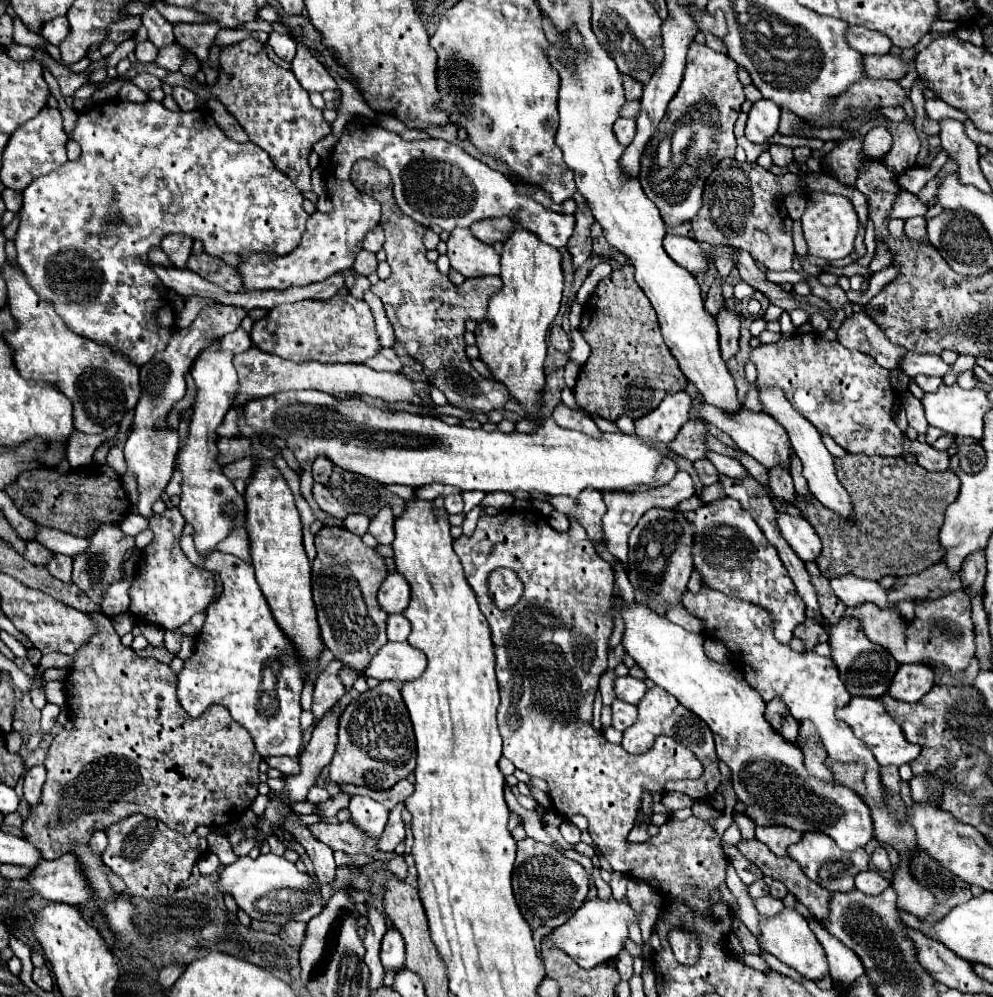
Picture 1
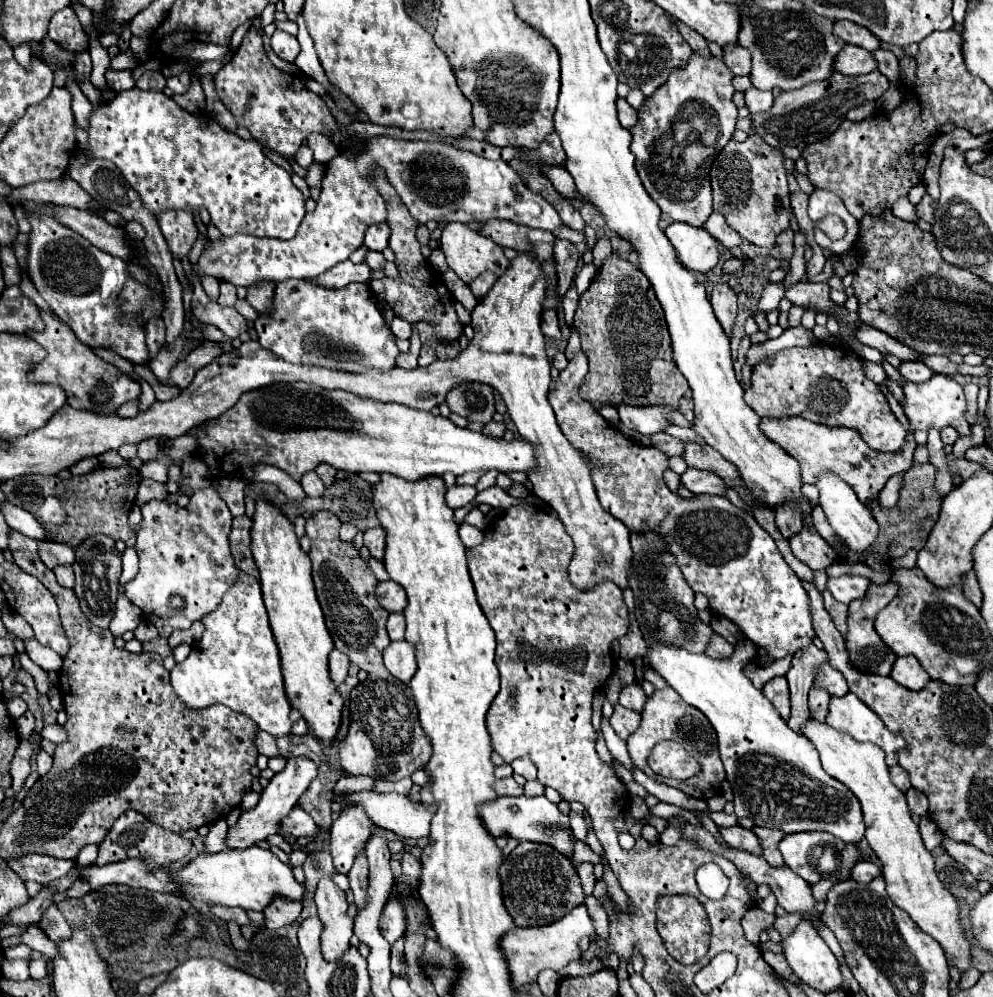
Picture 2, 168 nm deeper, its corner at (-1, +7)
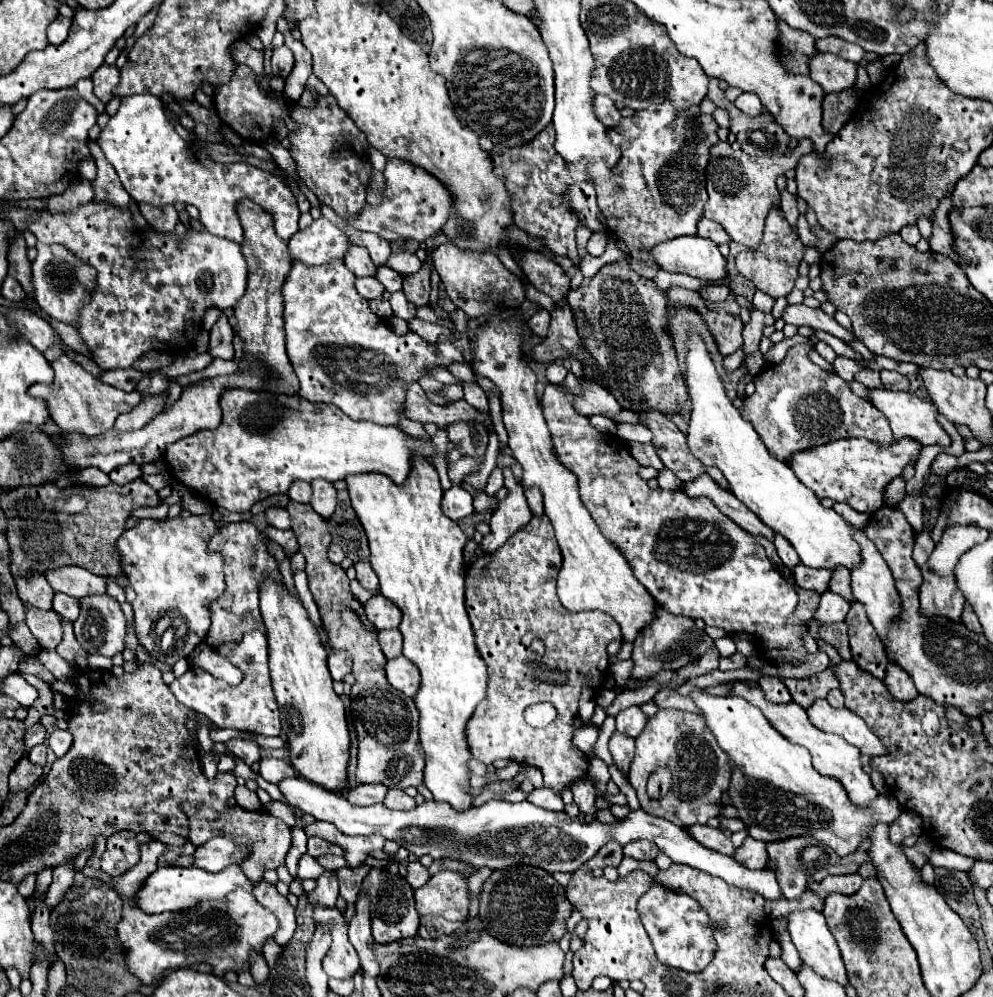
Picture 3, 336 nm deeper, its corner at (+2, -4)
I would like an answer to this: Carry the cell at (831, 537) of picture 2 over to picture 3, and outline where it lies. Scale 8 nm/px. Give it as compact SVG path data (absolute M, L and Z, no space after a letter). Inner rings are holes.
M837 567L833 571L833 577L831 577L831 585L829 589L841 597L845 597L847 601L853 601L853 595L851 595L851 585L849 585L849 569L847 567Z

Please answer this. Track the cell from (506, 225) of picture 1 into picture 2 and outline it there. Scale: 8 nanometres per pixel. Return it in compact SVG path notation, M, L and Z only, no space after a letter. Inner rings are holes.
M504 220L486 222L482 226L480 234L484 234L486 238L492 238L502 248L512 248L518 252L532 252L540 264L544 264L546 260L552 258L554 240L556 240L552 236L552 232L532 230L532 228L504 222Z

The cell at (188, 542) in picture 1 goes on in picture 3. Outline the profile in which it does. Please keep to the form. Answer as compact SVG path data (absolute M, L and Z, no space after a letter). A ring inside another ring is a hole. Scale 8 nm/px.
M249 631L243 635L243 641L239 643L223 643L217 645L217 653L225 659L229 659L237 669L243 671L243 681L233 687L223 679L213 677L201 667L189 667L185 675L177 677L169 687L177 701L187 705L189 709L195 709L203 715L207 715L215 725L221 729L231 727L239 731L251 731L265 737L279 735L281 733L281 721L279 721L279 707L271 689L271 677L267 667L267 637L261 631Z

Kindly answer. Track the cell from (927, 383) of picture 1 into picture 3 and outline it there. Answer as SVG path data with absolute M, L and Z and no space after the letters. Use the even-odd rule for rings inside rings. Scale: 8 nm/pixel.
M881 371L881 381L885 389L893 391L909 391L909 377L897 373L897 371Z

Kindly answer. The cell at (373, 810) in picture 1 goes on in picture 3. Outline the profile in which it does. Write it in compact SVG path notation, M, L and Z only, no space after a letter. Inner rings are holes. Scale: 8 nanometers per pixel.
M325 871L319 879L317 879L317 889L309 893L309 901L311 905L325 905L325 907L333 907L335 899L339 897L339 879L335 871Z

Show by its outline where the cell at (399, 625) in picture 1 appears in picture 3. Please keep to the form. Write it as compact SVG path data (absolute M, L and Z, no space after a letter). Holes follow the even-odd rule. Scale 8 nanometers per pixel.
M399 629L379 631L379 643L381 643L381 649L383 649L383 653L385 653L387 659L395 659L395 657L401 655L403 637L401 637Z

